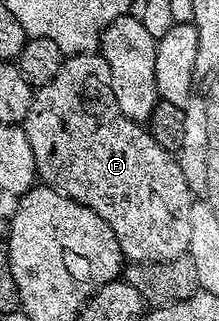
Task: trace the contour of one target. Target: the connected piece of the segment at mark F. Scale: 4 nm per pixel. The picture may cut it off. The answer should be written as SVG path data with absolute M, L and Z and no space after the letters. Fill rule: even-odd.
M99 53L67 56L62 69L58 69L58 77L33 90L30 113L26 113L22 126L34 149L39 182L98 213L98 217L110 225L125 260L157 263L176 259L187 252L194 196L186 177L182 177L179 158L162 149L151 131L127 119L122 109L118 109L110 81L110 65L106 65Z

